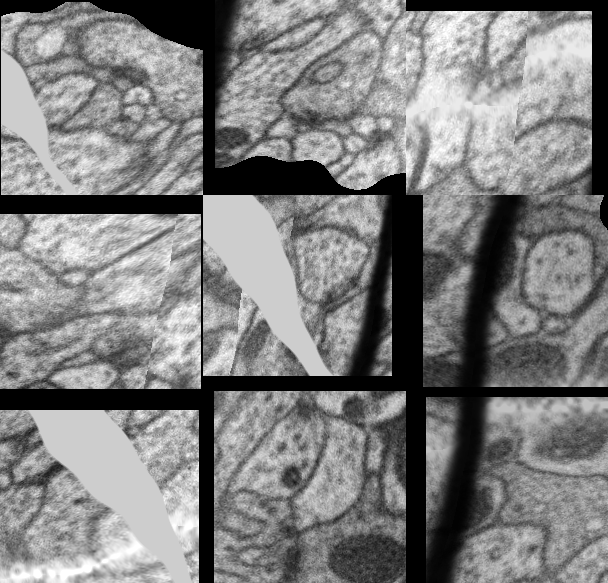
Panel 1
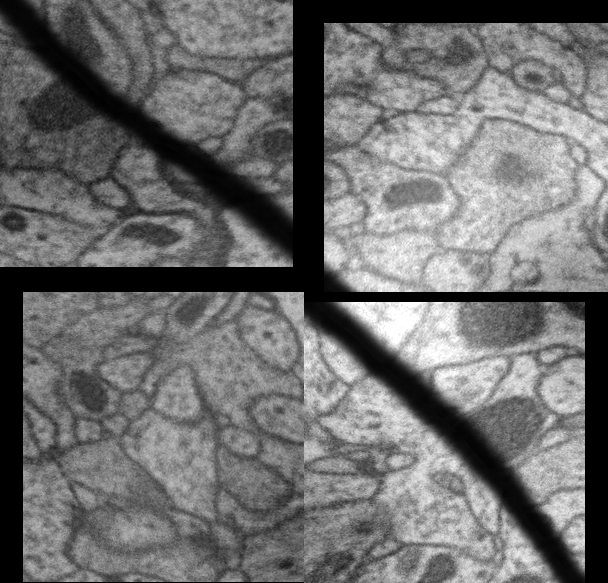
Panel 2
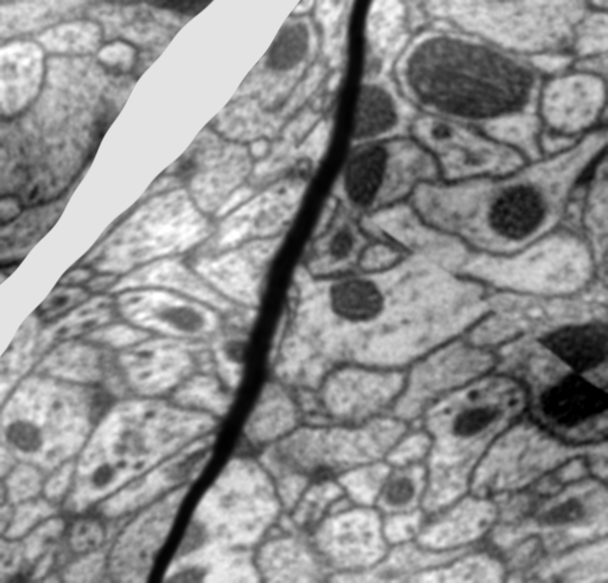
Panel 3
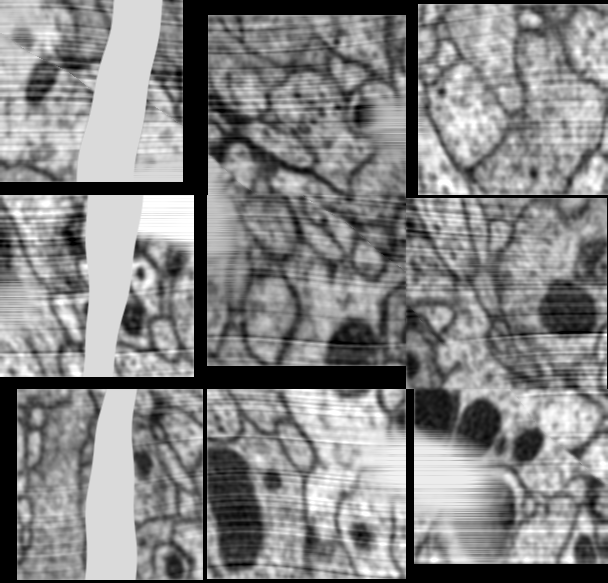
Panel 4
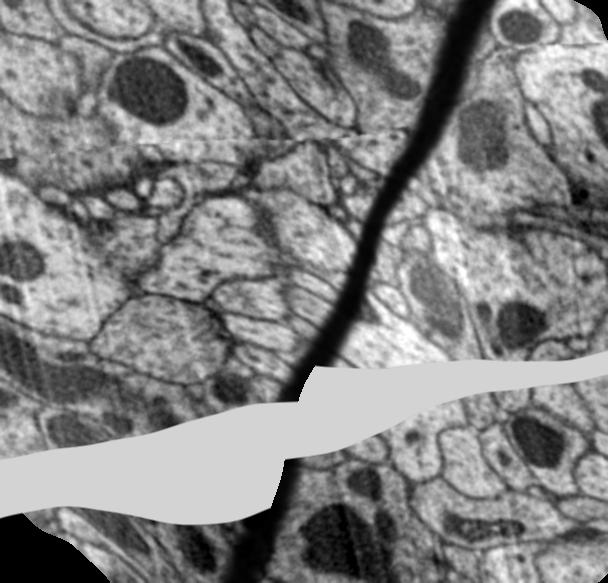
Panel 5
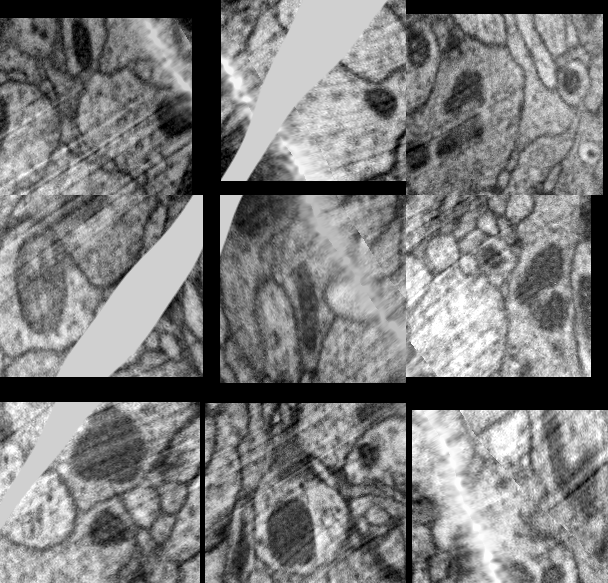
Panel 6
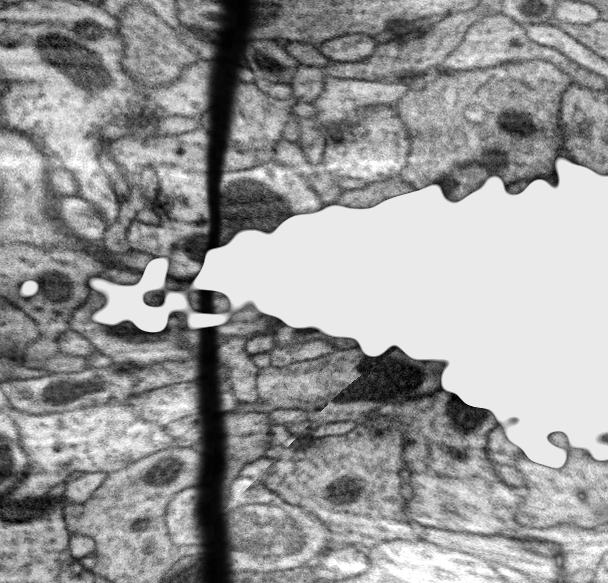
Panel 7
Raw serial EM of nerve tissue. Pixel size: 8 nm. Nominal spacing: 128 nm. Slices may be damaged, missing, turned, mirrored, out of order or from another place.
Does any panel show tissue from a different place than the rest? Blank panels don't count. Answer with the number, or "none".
none

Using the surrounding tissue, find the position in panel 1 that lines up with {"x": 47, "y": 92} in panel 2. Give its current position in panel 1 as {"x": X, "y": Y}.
{"x": 348, "y": 573}

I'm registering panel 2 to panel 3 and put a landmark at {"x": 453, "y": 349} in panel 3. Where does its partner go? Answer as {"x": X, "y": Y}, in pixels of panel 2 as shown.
{"x": 404, "y": 271}

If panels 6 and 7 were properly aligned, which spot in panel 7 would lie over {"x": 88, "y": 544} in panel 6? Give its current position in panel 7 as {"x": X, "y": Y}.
{"x": 154, "y": 482}

